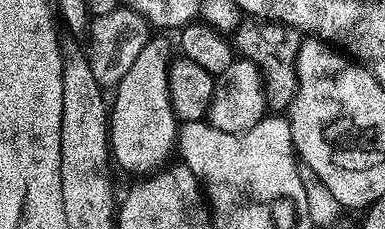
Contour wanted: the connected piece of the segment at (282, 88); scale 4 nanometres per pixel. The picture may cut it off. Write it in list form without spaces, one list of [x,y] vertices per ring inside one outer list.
[[[246,18],[234,29],[232,43],[237,55],[251,60],[262,75],[262,92],[266,95],[266,106],[271,113],[282,114],[289,109],[296,92],[296,54],[304,47],[303,33],[297,28],[288,28],[281,22],[261,18]]]

